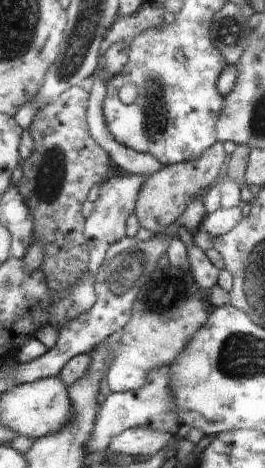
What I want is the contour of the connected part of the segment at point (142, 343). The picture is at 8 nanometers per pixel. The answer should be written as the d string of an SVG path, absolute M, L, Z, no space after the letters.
M168 265L147 274L133 301L130 321L115 346L117 355L107 370L112 393L135 392L144 386L152 370L170 365L206 323L211 310L208 291L196 284L190 271Z

